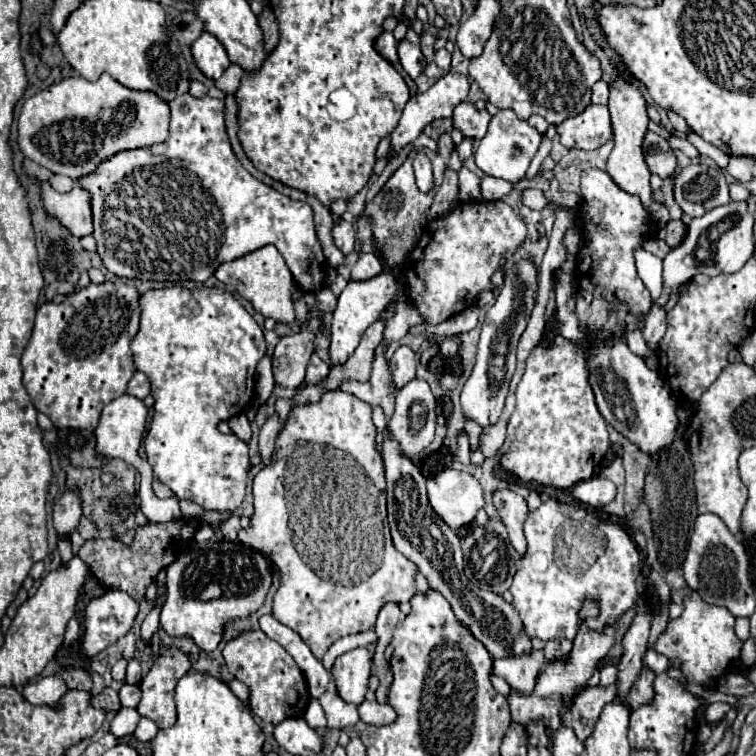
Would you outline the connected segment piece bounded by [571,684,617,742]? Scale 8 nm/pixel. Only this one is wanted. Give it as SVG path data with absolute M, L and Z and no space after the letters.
M615 684L607 686L607 688L583 688L577 696L575 696L575 702L571 706L571 728L575 730L577 738L583 742L591 730L593 730L593 724L597 722L603 706L607 702L611 702L617 694L617 688Z

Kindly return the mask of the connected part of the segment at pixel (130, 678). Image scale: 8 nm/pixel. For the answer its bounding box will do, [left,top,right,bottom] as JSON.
[125,658,141,684]

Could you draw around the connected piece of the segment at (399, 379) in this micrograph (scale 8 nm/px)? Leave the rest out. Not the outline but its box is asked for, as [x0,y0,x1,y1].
[391,346,417,388]

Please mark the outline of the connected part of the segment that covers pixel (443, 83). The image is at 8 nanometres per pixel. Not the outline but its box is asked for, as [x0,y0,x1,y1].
[389,72,469,160]

